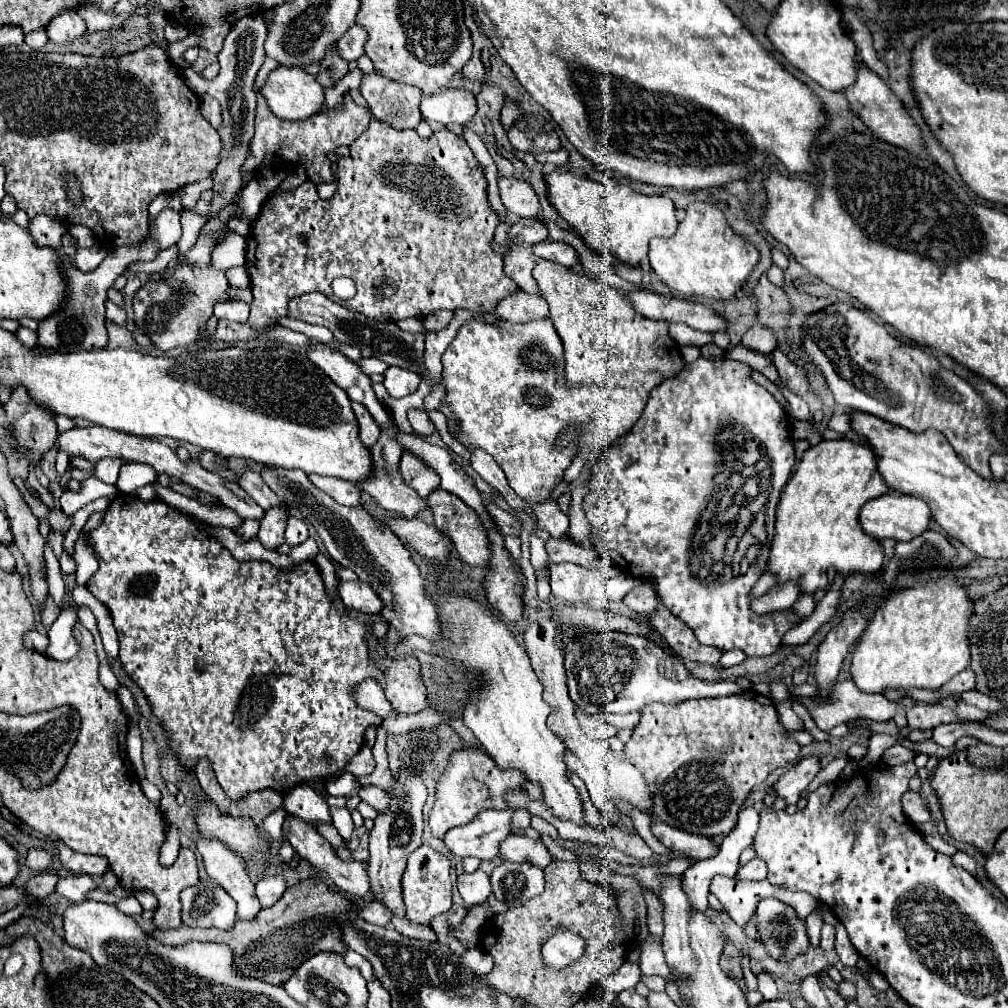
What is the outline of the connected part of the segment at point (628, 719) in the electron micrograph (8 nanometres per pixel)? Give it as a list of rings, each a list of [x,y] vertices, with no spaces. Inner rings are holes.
[[[608,714],[606,716],[608,722],[614,722],[614,726],[618,730],[626,730],[626,728],[634,728],[638,724],[638,714],[622,714],[622,716],[614,716],[614,714]]]

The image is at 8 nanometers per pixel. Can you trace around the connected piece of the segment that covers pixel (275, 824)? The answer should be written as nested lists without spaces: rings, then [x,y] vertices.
[[[284,808],[276,810],[276,814],[264,820],[264,830],[274,842],[282,842],[282,822],[284,822]]]

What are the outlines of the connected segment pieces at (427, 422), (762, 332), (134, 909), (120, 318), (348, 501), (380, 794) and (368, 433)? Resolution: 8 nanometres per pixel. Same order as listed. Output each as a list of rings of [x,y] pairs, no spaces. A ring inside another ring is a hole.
[[[410,410],[410,412],[408,412],[408,420],[410,420],[410,424],[412,424],[412,428],[414,428],[414,432],[416,432],[418,436],[430,436],[430,434],[436,432],[432,420],[430,420],[428,414],[422,412],[422,410]]]
[[[756,324],[752,326],[744,336],[742,336],[742,342],[740,342],[744,348],[750,348],[754,352],[760,352],[760,354],[768,354],[776,348],[776,338],[774,334],[762,326],[762,324]]]
[[[128,896],[128,898],[120,900],[120,902],[116,904],[116,908],[118,908],[120,912],[128,914],[128,916],[140,916],[140,914],[142,914],[142,906],[140,906],[140,902],[136,900],[136,896]]]
[[[106,300],[106,318],[118,326],[126,326],[126,314],[124,310],[113,302],[110,302],[110,300]]]
[[[310,474],[310,482],[316,488],[320,488],[322,492],[326,492],[328,496],[332,496],[342,506],[354,508],[354,506],[360,504],[360,490],[356,488],[356,484],[352,484],[348,480],[320,476],[320,474]]]
[[[362,786],[360,788],[360,798],[364,802],[368,802],[370,806],[374,806],[378,812],[388,812],[390,804],[392,804],[392,796],[378,786]]]
[[[352,402],[352,410],[354,410],[356,420],[358,420],[358,426],[360,426],[360,440],[362,440],[362,444],[368,446],[368,448],[374,446],[374,442],[376,442],[378,436],[380,436],[380,428],[376,426],[374,418],[372,418],[370,412],[368,412],[362,404],[358,404],[358,402]]]

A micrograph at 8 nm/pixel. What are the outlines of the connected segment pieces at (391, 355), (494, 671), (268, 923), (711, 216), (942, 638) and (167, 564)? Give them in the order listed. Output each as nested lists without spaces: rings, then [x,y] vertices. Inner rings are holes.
[[[310,292],[310,294],[304,294],[304,296],[298,296],[290,302],[290,318],[296,318],[296,320],[304,320],[308,324],[318,324],[318,326],[326,326],[334,338],[338,342],[344,342],[344,344],[352,344],[352,346],[358,346],[362,350],[362,356],[366,358],[378,358],[382,362],[386,362],[388,366],[398,366],[398,368],[406,368],[406,370],[412,370],[412,372],[418,372],[418,374],[424,374],[424,351],[425,351],[425,338],[428,332],[438,332],[438,330],[444,330],[450,320],[454,318],[452,312],[448,310],[440,310],[440,312],[434,312],[432,320],[424,320],[424,334],[418,332],[418,334],[408,334],[408,332],[402,332],[394,322],[376,322],[376,320],[370,320],[366,316],[360,316],[360,314],[354,314],[338,304],[334,304],[330,298],[326,298],[324,294],[320,292]]]
[[[456,594],[432,596],[436,600],[438,618],[442,624],[442,642],[430,646],[424,638],[410,638],[394,646],[398,652],[424,650],[444,658],[454,658],[466,668],[482,672],[486,688],[474,694],[474,704],[464,710],[464,724],[482,742],[486,754],[502,770],[520,770],[530,784],[538,784],[542,790],[542,802],[548,806],[554,818],[570,820],[578,826],[586,826],[582,798],[568,778],[568,766],[564,762],[566,744],[546,726],[550,706],[542,700],[542,686],[530,666],[526,650],[514,640],[510,630],[490,616],[488,610],[474,600],[460,598]]]
[[[300,882],[296,888],[284,892],[284,896],[270,908],[260,910],[254,920],[236,920],[230,930],[190,930],[188,926],[180,926],[178,930],[154,930],[150,936],[164,946],[182,946],[186,942],[226,942],[234,954],[234,964],[238,972],[262,978],[264,982],[274,982],[274,986],[284,986],[290,980],[290,974],[310,956],[318,952],[336,952],[344,954],[348,948],[340,942],[340,930],[336,918],[342,914],[356,914],[354,906],[342,896],[324,886],[324,882]]]
[[[692,202],[686,208],[676,236],[654,238],[654,242],[650,242],[650,266],[658,280],[676,296],[706,296],[724,304],[738,296],[758,258],[758,250],[736,236],[728,228],[722,210],[708,202]]]
[[[952,580],[916,584],[890,596],[882,602],[852,652],[852,682],[866,694],[884,694],[888,688],[938,690],[970,666],[966,634],[970,606],[964,588]]]
[[[120,492],[110,502],[102,524],[88,534],[88,544],[94,550],[100,568],[88,580],[86,588],[94,594],[94,598],[98,598],[110,610],[110,616],[114,620],[114,628],[116,628],[118,640],[120,640],[118,660],[122,662],[124,672],[146,694],[146,700],[152,708],[152,714],[162,722],[162,728],[168,734],[168,746],[176,750],[176,758],[180,760],[180,764],[186,770],[194,770],[200,758],[210,760],[214,766],[214,774],[216,774],[218,784],[222,786],[222,790],[226,792],[226,796],[232,802],[238,802],[238,800],[246,798],[248,794],[258,792],[258,790],[266,790],[266,788],[276,790],[280,794],[282,792],[286,794],[292,788],[296,788],[298,784],[312,782],[312,780],[330,780],[330,778],[340,776],[344,772],[344,768],[348,766],[348,760],[362,748],[366,728],[382,724],[380,716],[360,708],[354,700],[354,686],[358,682],[362,682],[364,678],[381,679],[381,687],[385,696],[396,712],[416,714],[426,706],[424,686],[420,682],[416,658],[404,656],[398,662],[392,662],[386,658],[384,636],[386,636],[388,624],[386,624],[386,620],[382,620],[380,614],[368,616],[362,612],[350,612],[350,614],[342,616],[336,610],[332,610],[334,606],[324,592],[324,582],[322,582],[322,576],[320,576],[314,562],[302,562],[292,572],[278,570],[264,560],[238,562],[218,540],[208,538],[204,532],[200,532],[194,526],[194,522],[188,520],[188,516],[184,516],[182,512],[170,508],[162,500],[142,502],[138,496],[124,494],[124,492]],[[366,624],[372,626],[374,636],[378,638],[378,654],[382,658],[381,670],[368,664],[368,648],[366,648],[366,638],[364,638]]]

